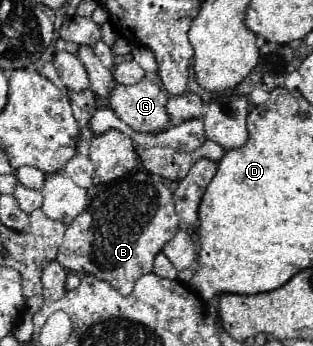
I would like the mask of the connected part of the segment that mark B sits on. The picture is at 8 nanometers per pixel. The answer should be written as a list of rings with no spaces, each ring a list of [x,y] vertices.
[[[144,170],[106,184],[88,202],[84,214],[78,214],[68,224],[56,260],[66,270],[92,274],[114,286],[122,296],[128,296],[136,278],[152,270],[152,262],[162,250],[164,240],[170,240],[178,230],[170,198],[170,190]]]

